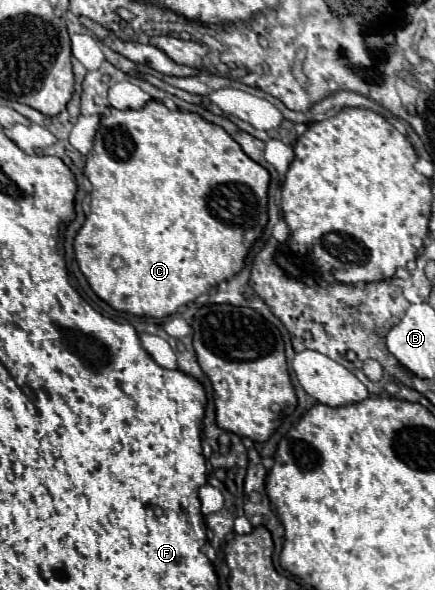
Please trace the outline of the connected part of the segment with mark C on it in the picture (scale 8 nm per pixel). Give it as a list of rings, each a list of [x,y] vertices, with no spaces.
[[[153,99],[141,109],[125,109],[125,111],[109,109],[109,115],[101,117],[93,153],[87,157],[87,163],[85,163],[85,175],[93,185],[91,211],[83,223],[83,227],[77,231],[77,237],[73,243],[75,257],[77,257],[81,273],[89,281],[91,289],[113,309],[125,311],[131,315],[163,319],[167,315],[173,315],[179,307],[195,301],[199,295],[209,293],[221,281],[229,281],[245,267],[245,257],[247,257],[249,249],[261,237],[261,233],[267,225],[267,187],[269,187],[267,169],[261,167],[259,163],[255,163],[253,159],[249,159],[243,153],[243,149],[239,147],[239,143],[235,139],[231,139],[231,135],[225,133],[225,129],[221,129],[219,125],[205,121],[197,113],[179,111],[179,109],[171,111],[163,103],[153,101]]]

